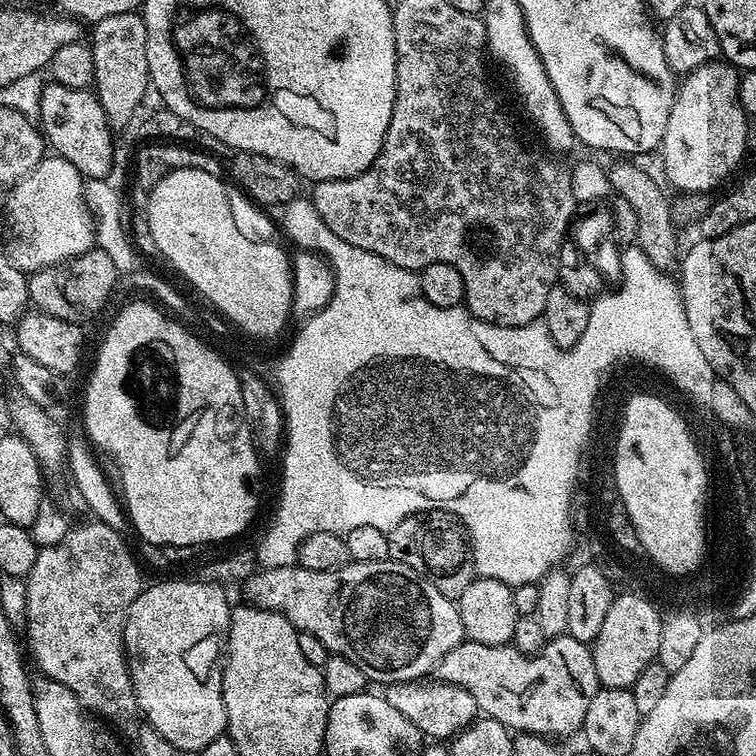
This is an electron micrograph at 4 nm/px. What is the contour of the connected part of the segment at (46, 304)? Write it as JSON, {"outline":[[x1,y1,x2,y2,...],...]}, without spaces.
{"outline":[[94,246,88,252,77,256,71,256,57,264,51,264,40,268,37,272,28,276,28,298,29,301,36,300,43,311,57,316,60,320,73,322,85,322,95,312,104,308,112,287,116,284,118,273,114,262,110,262,110,254,103,252,99,246]]}

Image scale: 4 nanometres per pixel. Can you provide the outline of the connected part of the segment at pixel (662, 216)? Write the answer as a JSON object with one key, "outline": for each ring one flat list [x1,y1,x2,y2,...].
{"outline":[[616,164,607,169,607,174,612,192,630,202,631,209,634,210,638,220,635,243,648,255,648,260,652,263,649,265,656,270,675,269,678,264,678,252,676,256,676,228,672,225,674,210,670,200,664,197,664,192,660,189,661,181,656,181,650,173,643,172,634,164]]}

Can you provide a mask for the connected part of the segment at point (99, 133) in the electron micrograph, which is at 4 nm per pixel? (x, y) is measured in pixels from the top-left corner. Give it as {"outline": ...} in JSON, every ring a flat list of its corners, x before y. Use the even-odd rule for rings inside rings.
{"outline":[[51,82,45,83,42,90,42,98,40,99,38,127,46,141,47,147,55,155,66,158,66,162,70,162,70,166,77,168,81,176,88,180,103,180,109,175,107,172,112,168,112,155,116,152,115,146,112,145,114,129,106,118,106,110,102,110,100,99,91,91]]}

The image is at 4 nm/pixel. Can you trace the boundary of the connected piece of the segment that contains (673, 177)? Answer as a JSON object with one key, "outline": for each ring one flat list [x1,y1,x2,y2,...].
{"outline":[[713,62,698,66,681,80,666,122,664,143,658,149,659,155,664,155,663,179,668,179,677,193,708,194,739,166,748,148,746,113,738,98,740,76,733,65]]}

